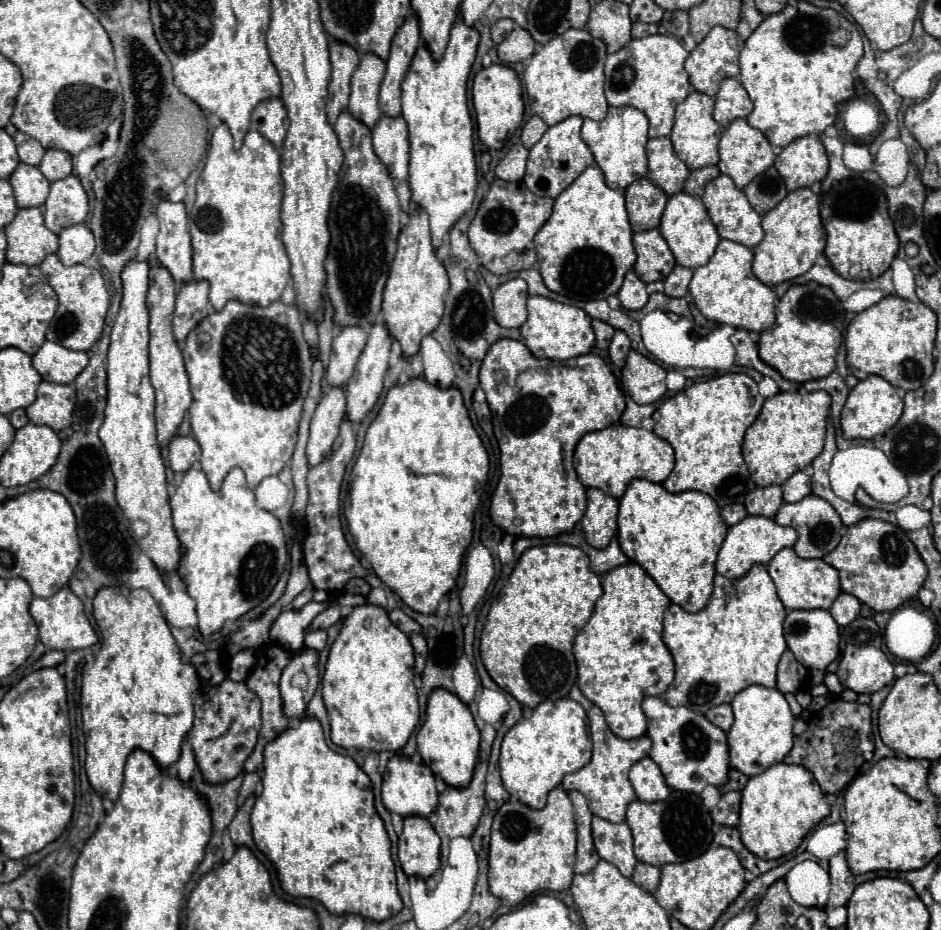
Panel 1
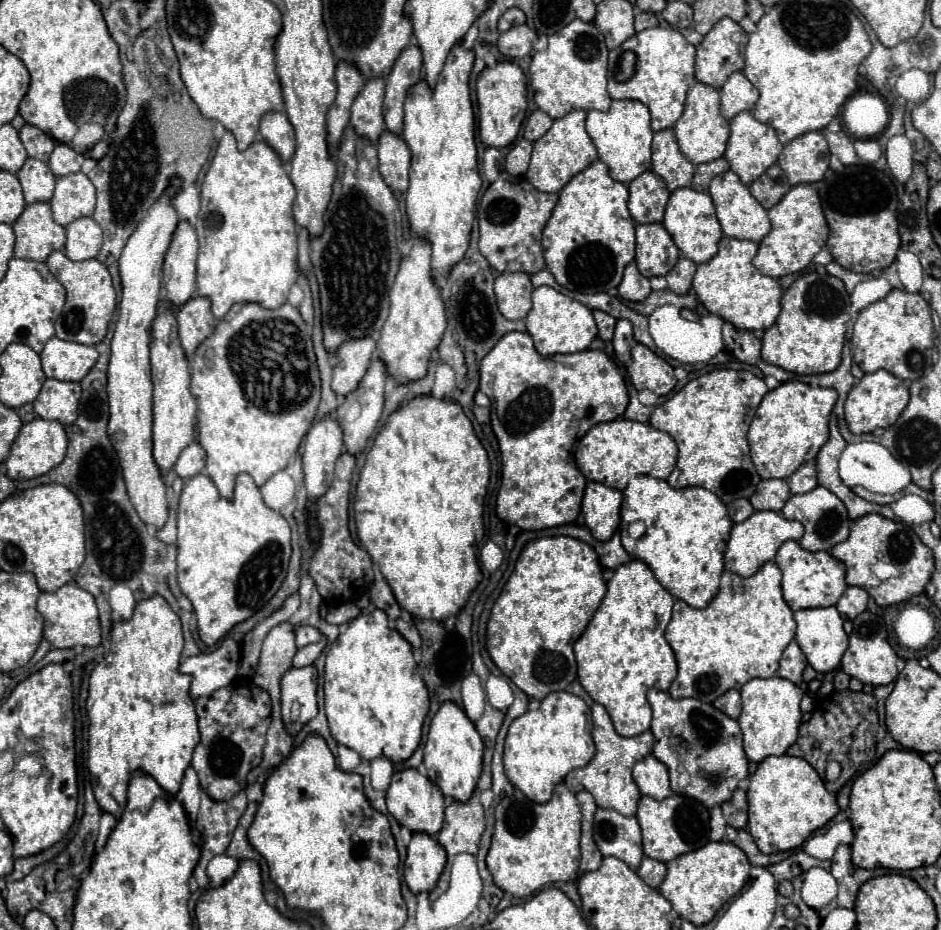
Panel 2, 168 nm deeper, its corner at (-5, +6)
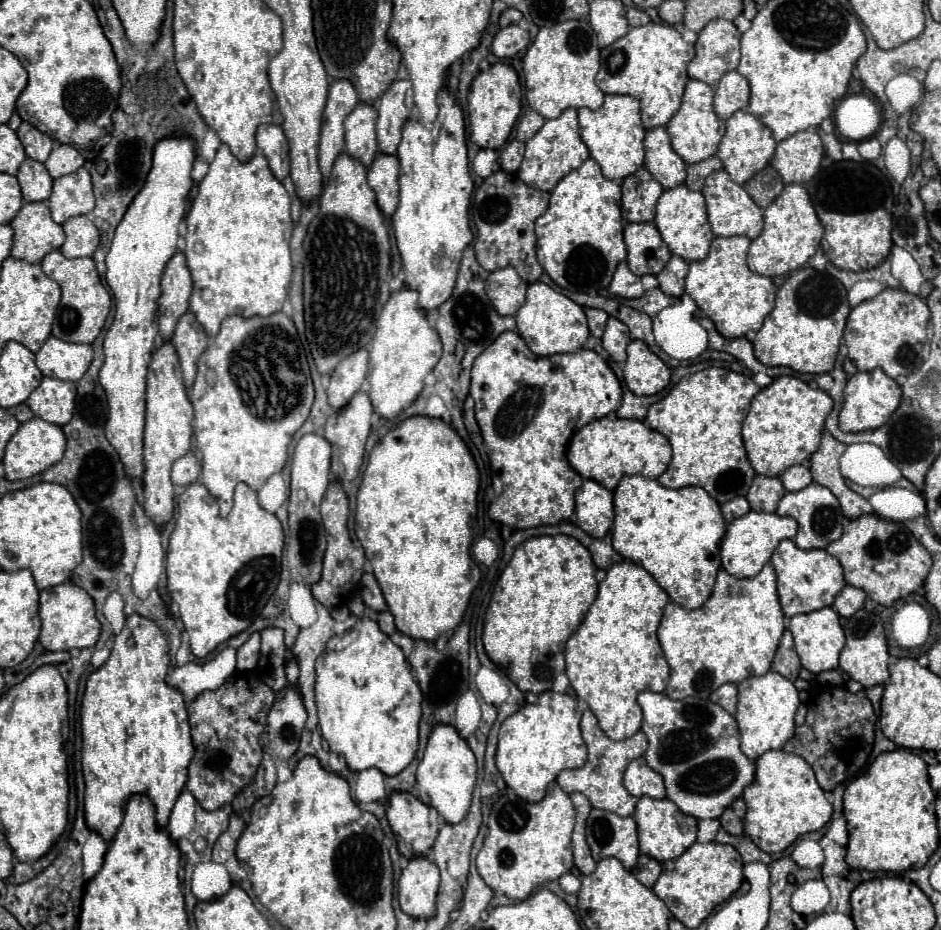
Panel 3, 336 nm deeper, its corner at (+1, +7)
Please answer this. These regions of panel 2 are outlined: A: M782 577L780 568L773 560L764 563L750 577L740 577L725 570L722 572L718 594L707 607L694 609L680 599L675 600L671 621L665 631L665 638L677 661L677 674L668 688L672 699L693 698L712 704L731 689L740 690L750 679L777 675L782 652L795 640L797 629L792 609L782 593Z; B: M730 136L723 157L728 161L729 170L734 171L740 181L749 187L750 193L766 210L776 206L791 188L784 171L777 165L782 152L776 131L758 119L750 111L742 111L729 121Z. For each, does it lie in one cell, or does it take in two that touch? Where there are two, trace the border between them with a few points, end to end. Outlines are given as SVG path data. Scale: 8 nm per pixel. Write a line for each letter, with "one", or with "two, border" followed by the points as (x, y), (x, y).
A: one
B: two, border (776, 163), (774, 162), (747, 185)

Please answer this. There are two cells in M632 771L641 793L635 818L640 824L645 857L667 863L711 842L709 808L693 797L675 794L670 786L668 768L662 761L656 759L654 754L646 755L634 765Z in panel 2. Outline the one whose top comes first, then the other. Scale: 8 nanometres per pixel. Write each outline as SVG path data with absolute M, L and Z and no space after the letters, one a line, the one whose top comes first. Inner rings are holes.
M654 754L646 755L644 759L640 759L632 771L634 782L638 785L641 796L662 800L673 795L668 768L662 761L656 759Z
M675 793L662 800L641 796L637 807L635 818L640 824L645 857L667 863L667 861L672 861L672 859L689 853L689 851L696 851L711 842L709 808L700 803L700 800Z

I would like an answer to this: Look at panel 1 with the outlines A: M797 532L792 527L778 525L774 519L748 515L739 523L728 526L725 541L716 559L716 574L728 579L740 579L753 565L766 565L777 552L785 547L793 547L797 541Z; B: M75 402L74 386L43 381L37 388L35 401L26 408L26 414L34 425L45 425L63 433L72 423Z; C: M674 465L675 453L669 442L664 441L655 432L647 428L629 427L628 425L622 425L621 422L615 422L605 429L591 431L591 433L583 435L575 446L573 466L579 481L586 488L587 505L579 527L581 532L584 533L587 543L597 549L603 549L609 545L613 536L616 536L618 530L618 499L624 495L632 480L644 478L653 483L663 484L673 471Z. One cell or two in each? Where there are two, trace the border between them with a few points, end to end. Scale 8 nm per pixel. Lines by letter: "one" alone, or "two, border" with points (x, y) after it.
A: one
B: one
C: two, border (586, 488), (600, 488), (617, 500)

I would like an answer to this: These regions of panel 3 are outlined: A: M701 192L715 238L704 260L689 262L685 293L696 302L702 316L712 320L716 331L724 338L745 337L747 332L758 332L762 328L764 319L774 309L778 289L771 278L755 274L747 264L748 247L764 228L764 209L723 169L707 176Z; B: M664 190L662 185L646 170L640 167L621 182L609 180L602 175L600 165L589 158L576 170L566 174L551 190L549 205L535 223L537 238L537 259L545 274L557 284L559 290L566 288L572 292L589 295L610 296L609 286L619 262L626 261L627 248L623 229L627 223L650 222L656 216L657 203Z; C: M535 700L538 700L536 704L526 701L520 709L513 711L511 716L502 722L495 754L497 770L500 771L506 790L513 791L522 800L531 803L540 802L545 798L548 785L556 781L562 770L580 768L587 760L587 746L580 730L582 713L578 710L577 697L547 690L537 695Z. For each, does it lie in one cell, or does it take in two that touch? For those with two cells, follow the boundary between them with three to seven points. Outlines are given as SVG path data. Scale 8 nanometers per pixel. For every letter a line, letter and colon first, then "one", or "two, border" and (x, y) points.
A: two, border (715, 237), (746, 235), (751, 240)
B: two, border (620, 182), (621, 196), (619, 205), (624, 224)
C: one

